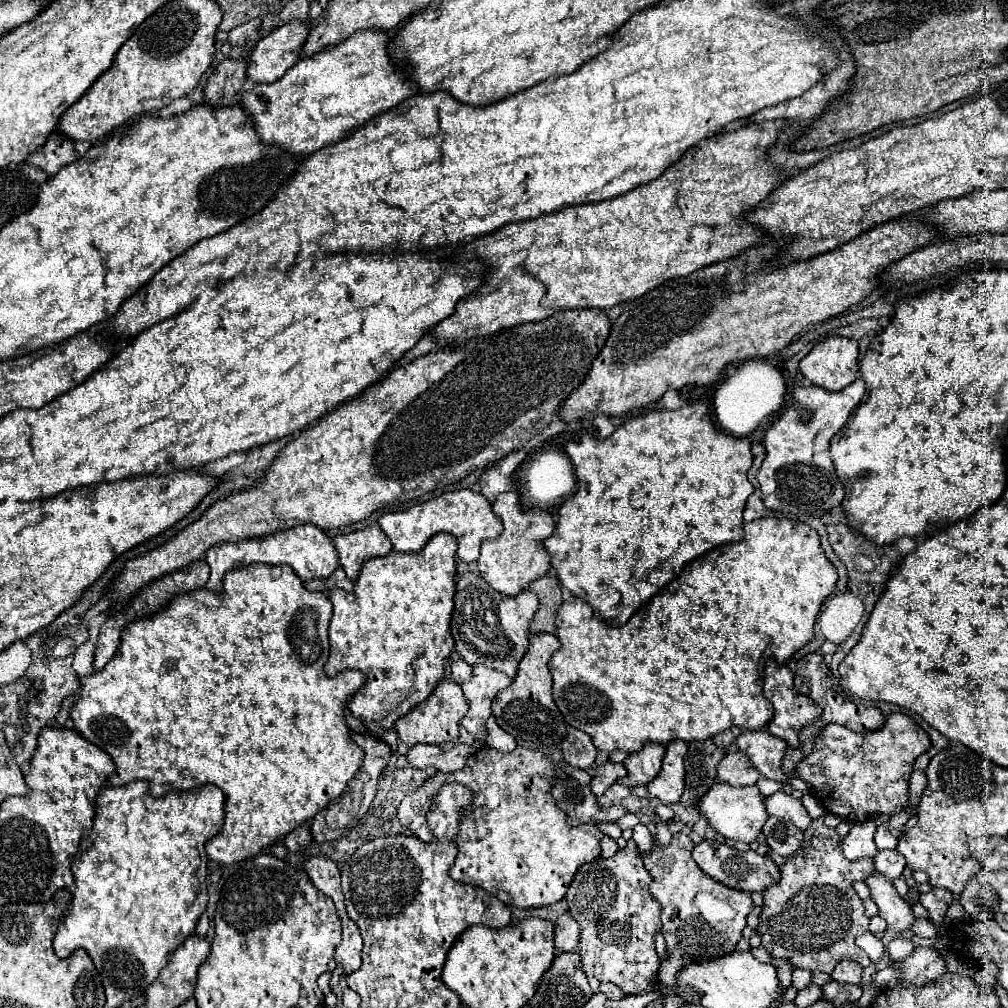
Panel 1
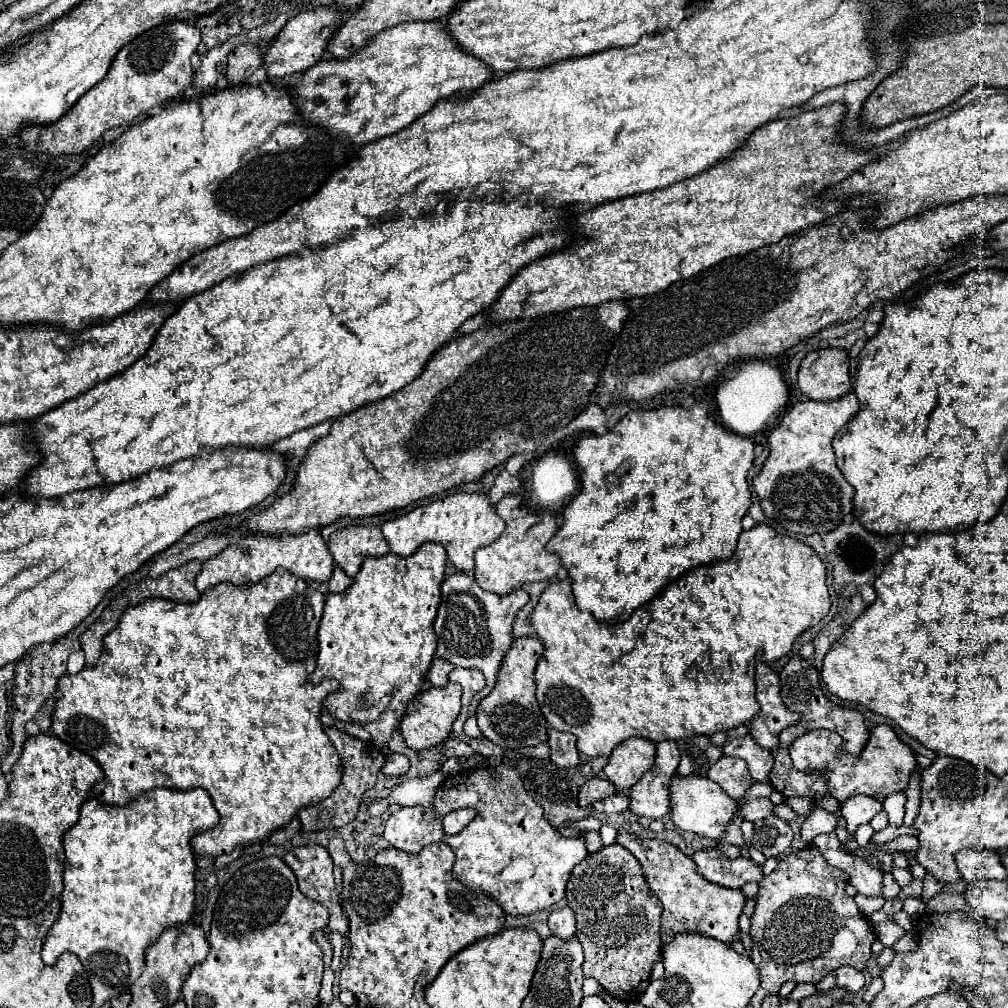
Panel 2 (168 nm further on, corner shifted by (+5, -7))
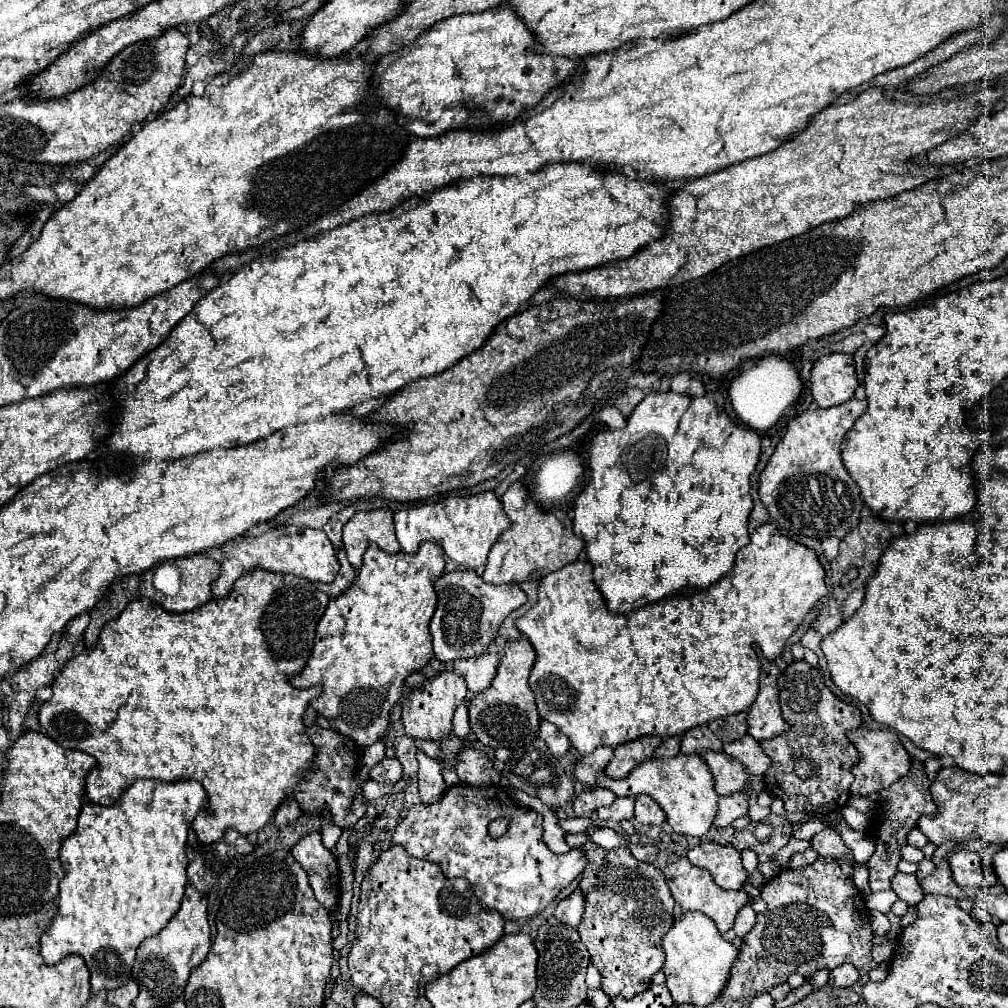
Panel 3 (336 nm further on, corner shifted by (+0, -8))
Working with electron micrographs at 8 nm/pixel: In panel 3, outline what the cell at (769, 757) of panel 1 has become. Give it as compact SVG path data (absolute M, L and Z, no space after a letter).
M745 735L745 737L741 737L741 739L733 741L733 743L723 745L723 751L727 755L739 759L747 767L747 771L753 773L753 775L763 775L771 767L769 757L763 753L759 743L749 735Z

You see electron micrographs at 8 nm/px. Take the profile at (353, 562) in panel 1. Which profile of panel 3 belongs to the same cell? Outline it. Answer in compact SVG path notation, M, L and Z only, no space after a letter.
M361 511L355 513L343 527L343 549L347 551L347 559L357 571L361 567L361 559L365 549L377 543L379 549L387 553L401 551L397 545L395 529L393 529L393 513L391 511Z

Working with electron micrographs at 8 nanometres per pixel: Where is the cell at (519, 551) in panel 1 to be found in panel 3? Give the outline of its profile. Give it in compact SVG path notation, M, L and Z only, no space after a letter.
M513 483L507 493L501 497L503 509L511 519L507 531L501 533L497 543L491 547L489 561L483 571L483 579L487 583L523 583L541 575L541 579L573 561L579 559L583 551L583 541L575 537L573 523L563 509L543 509L537 505L523 483Z

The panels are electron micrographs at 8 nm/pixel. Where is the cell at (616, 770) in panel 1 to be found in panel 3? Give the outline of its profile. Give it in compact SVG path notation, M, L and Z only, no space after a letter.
M591 787L591 789L583 791L583 793L575 799L573 811L575 811L577 817L583 817L583 815L587 815L587 813L593 813L593 811L599 809L599 807L611 805L615 797L617 797L617 795L615 795L613 791L609 791L609 789L605 789L605 787Z

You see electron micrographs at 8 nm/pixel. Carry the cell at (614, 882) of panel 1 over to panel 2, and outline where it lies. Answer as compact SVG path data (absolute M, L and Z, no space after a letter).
M620 844L588 854L570 874L566 904L578 920L576 938L584 948L584 976L600 980L610 996L626 1004L638 1002L650 982L654 962L662 958L662 902L652 894L640 862Z

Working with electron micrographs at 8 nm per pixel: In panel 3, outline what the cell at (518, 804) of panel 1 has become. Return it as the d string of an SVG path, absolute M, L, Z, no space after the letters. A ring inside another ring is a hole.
M453 785L449 787L443 797L437 803L425 805L411 805L405 819L399 821L395 833L393 833L393 843L405 847L405 851L413 857L425 859L425 861L435 861L441 865L445 877L463 877L471 883L475 895L481 899L491 909L497 909L505 919L523 919L531 917L539 911L543 911L563 887L567 887L573 879L577 879L585 865L587 857L583 849L571 849L565 855L553 853L545 841L543 841L543 817L533 811L533 809L523 809L519 807L507 789L501 785L489 785L489 787L467 787L467 785ZM505 817L509 819L509 829L501 837L491 837L487 831L489 821Z

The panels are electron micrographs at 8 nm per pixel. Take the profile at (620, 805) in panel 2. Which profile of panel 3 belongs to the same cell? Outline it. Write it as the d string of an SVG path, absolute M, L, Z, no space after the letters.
M617 797L609 807L597 809L597 817L601 821L623 821L623 819L633 819L633 801L635 797Z

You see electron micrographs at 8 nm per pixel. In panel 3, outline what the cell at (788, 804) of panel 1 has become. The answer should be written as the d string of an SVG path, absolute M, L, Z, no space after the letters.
M733 793L729 797L719 797L719 813L715 817L715 827L729 827L735 819L749 813L747 793Z

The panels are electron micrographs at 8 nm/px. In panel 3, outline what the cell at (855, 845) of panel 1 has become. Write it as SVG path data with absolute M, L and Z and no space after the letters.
M845 805L841 811L843 811L845 821L847 821L847 825L849 825L851 829L857 829L857 831L861 831L861 833L865 833L865 831L869 829L869 819L867 819L867 815L863 815L863 813L859 813L859 811L853 811L853 807L847 807L847 805Z

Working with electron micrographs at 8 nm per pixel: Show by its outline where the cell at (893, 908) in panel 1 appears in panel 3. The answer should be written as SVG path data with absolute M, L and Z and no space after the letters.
M831 825L825 827L821 833L813 835L811 839L811 847L821 855L821 857L829 857L829 859L849 859L851 867L857 867L857 861L853 859L851 851L847 849L847 845L843 843L839 831L835 831Z

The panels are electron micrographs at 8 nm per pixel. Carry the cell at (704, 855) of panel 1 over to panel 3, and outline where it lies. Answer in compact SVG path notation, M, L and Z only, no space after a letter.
M703 841L689 851L689 861L697 867L707 869L715 883L725 889L741 889L747 881L747 871L741 863L741 855L731 845L717 845L713 841Z

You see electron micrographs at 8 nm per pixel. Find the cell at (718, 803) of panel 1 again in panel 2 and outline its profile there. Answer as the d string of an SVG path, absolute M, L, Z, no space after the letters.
M674 774L668 790L670 790L670 814L676 828L698 834L698 836L706 836L712 840L722 838L728 822L732 820L736 812L736 800L732 800L730 796L724 796L724 790L720 790L716 782L704 776Z

